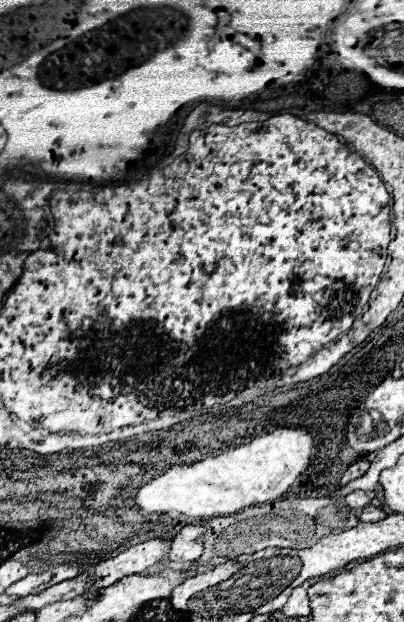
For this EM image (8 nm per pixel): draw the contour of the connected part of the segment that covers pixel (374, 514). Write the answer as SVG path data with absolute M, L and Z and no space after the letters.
M366 506L362 512L360 512L360 522L378 522L382 520L386 514L384 510L376 508L376 506Z

